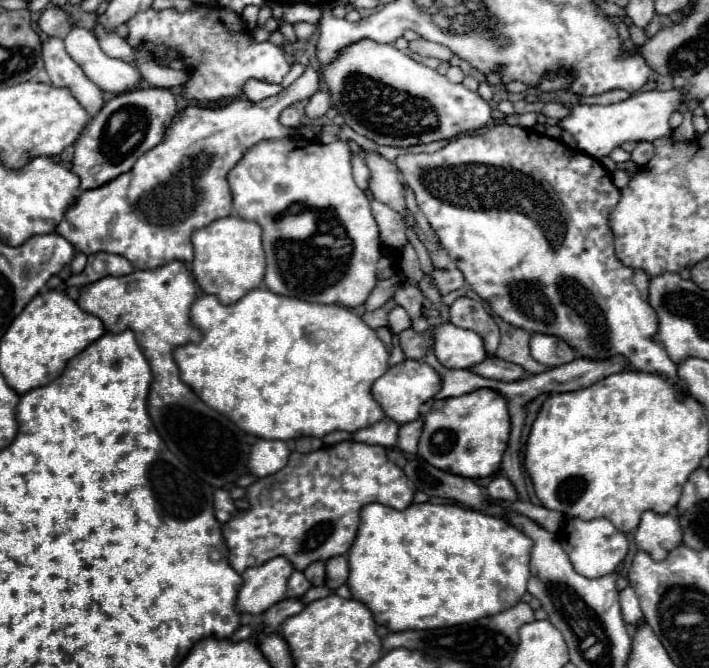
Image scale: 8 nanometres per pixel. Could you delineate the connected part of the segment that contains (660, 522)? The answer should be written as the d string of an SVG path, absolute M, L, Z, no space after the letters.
M645 511L641 515L641 523L635 531L635 543L639 549L649 551L649 555L657 561L665 559L667 553L681 543L683 529L673 515L659 515L653 511Z

